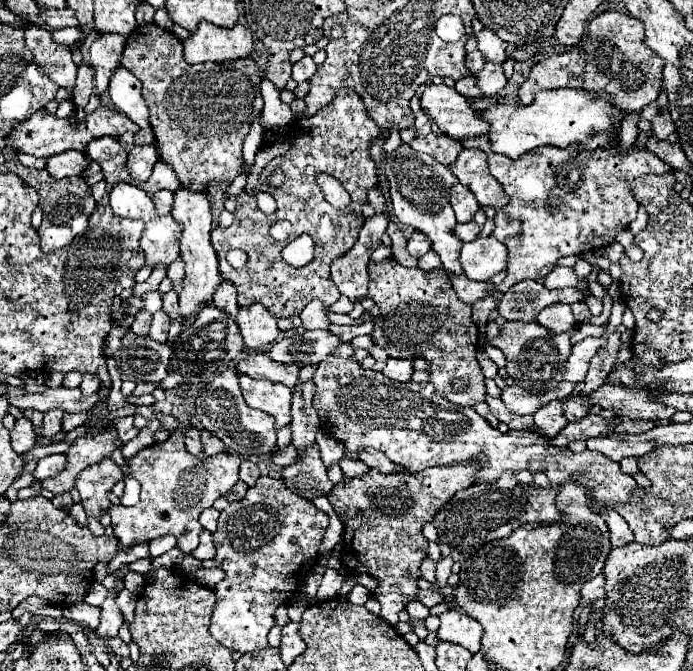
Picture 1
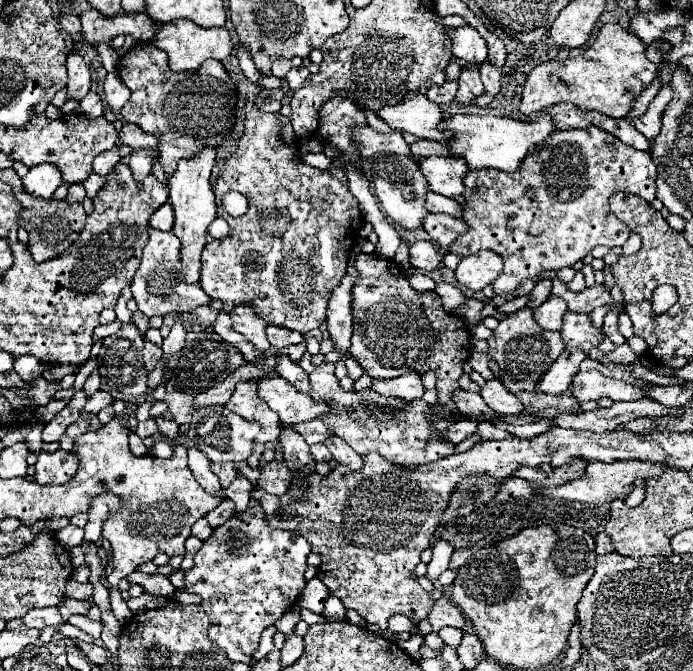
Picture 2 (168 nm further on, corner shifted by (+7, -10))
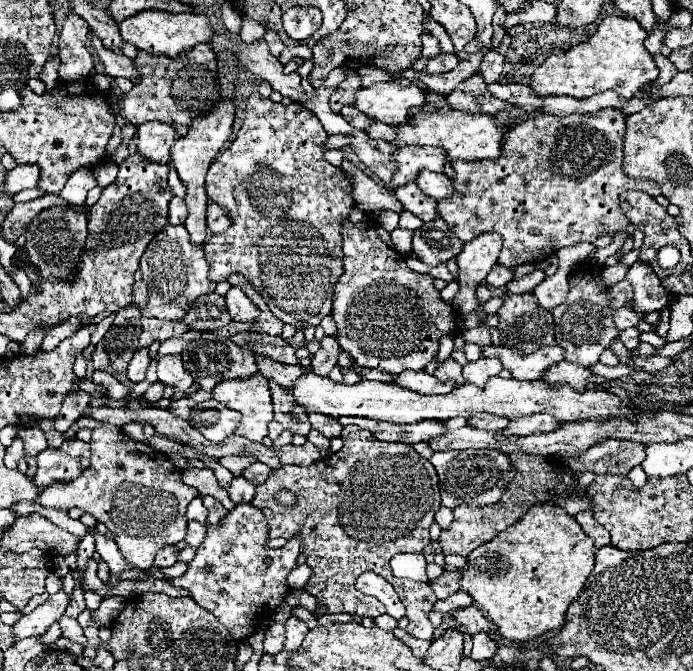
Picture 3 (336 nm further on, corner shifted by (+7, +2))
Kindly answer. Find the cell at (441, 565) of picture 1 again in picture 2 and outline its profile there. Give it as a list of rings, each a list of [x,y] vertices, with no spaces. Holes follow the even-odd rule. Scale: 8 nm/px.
[[[438,540],[432,548],[432,562],[428,564],[428,578],[430,580],[436,580],[444,570],[448,570],[448,562],[450,562],[450,556],[452,556],[452,544],[446,542],[446,540]]]

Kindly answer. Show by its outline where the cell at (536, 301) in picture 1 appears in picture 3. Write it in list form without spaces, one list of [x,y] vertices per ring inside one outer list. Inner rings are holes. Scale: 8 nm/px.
[[[614,264],[614,266],[608,266],[608,268],[602,268],[602,284],[604,284],[606,288],[614,286],[616,282],[624,280],[626,270],[628,270],[628,268],[622,266],[622,264]]]

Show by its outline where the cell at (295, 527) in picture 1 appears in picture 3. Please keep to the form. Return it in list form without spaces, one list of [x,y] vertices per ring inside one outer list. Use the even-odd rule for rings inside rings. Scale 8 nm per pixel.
[[[238,504],[220,524],[208,524],[206,538],[196,550],[184,576],[170,580],[174,587],[188,588],[192,598],[210,610],[232,634],[236,642],[250,638],[260,620],[268,618],[288,596],[288,574],[298,566],[298,536],[286,540],[282,548],[268,548],[270,526],[264,512],[252,504]]]

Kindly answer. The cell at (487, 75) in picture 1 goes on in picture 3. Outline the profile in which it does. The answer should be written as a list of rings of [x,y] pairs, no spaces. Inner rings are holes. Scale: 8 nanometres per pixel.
[[[490,50],[484,54],[484,60],[482,60],[482,66],[480,66],[480,74],[484,76],[484,82],[490,84],[490,82],[498,82],[498,76],[502,72],[502,64],[504,64],[504,56],[496,50]]]

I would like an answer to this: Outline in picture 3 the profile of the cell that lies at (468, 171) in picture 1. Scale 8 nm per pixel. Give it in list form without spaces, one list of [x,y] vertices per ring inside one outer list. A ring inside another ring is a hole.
[[[402,146],[396,152],[396,160],[398,172],[394,176],[394,186],[414,182],[424,168],[432,172],[444,172],[448,162],[446,152],[438,146]]]

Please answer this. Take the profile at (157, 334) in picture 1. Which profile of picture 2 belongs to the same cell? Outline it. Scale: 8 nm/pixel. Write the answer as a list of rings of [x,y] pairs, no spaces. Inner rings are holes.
[[[144,342],[144,352],[142,352],[142,356],[144,356],[144,368],[146,368],[148,372],[152,372],[152,370],[156,368],[158,360],[162,358],[162,350],[160,350],[160,346],[156,346],[156,344],[152,344],[152,342]]]

